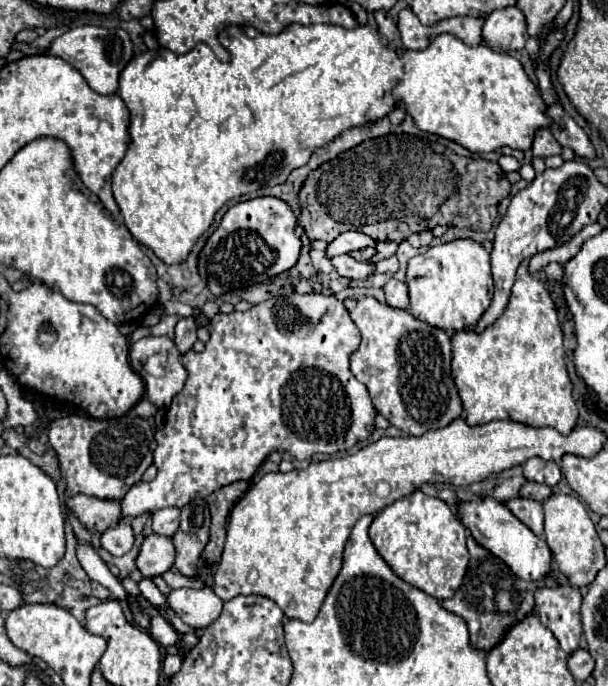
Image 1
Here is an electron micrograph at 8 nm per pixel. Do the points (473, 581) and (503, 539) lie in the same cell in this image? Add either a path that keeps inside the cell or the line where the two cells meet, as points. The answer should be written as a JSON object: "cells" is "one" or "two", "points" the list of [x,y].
{"cells":"two","points":[[468,534],[472,535],[478,541],[478,544],[481,544],[492,554],[500,558],[500,560],[503,560],[518,578],[524,579]]}

